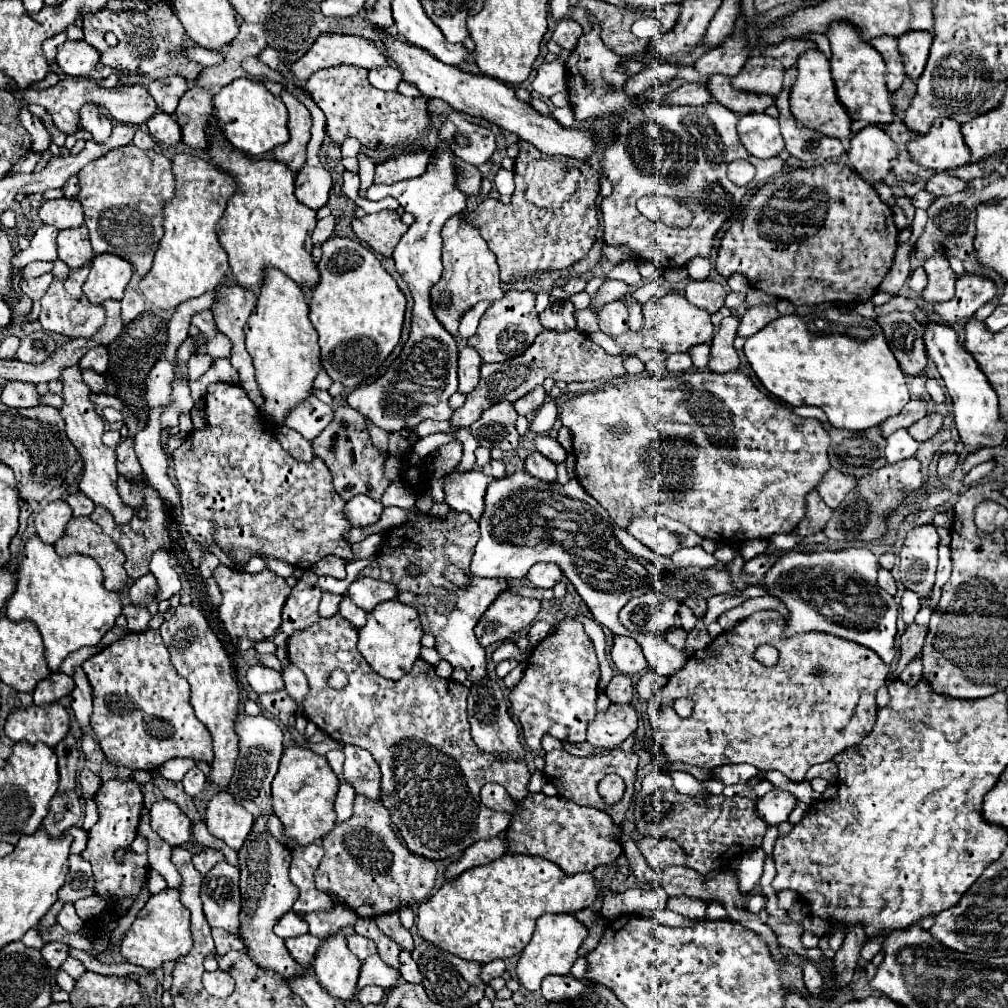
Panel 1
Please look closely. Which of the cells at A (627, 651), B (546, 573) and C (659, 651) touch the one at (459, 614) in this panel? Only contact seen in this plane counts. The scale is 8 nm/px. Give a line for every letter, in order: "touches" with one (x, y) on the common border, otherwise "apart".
A: apart
B: apart
C: touches (474, 546)

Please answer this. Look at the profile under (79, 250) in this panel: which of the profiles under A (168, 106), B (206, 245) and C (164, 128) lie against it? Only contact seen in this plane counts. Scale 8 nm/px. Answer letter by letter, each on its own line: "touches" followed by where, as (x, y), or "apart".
A: apart
B: apart
C: apart

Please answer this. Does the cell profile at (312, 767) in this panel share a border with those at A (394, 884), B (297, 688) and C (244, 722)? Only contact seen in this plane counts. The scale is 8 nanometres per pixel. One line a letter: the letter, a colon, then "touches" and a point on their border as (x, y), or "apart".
A: touches (327, 833)
B: apart
C: touches (273, 779)

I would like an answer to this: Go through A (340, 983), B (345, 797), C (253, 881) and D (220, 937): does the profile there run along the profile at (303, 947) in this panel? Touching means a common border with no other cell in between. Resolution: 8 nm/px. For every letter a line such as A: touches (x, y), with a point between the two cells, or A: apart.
A: touches (314, 955)
B: apart
C: touches (292, 958)
D: apart

